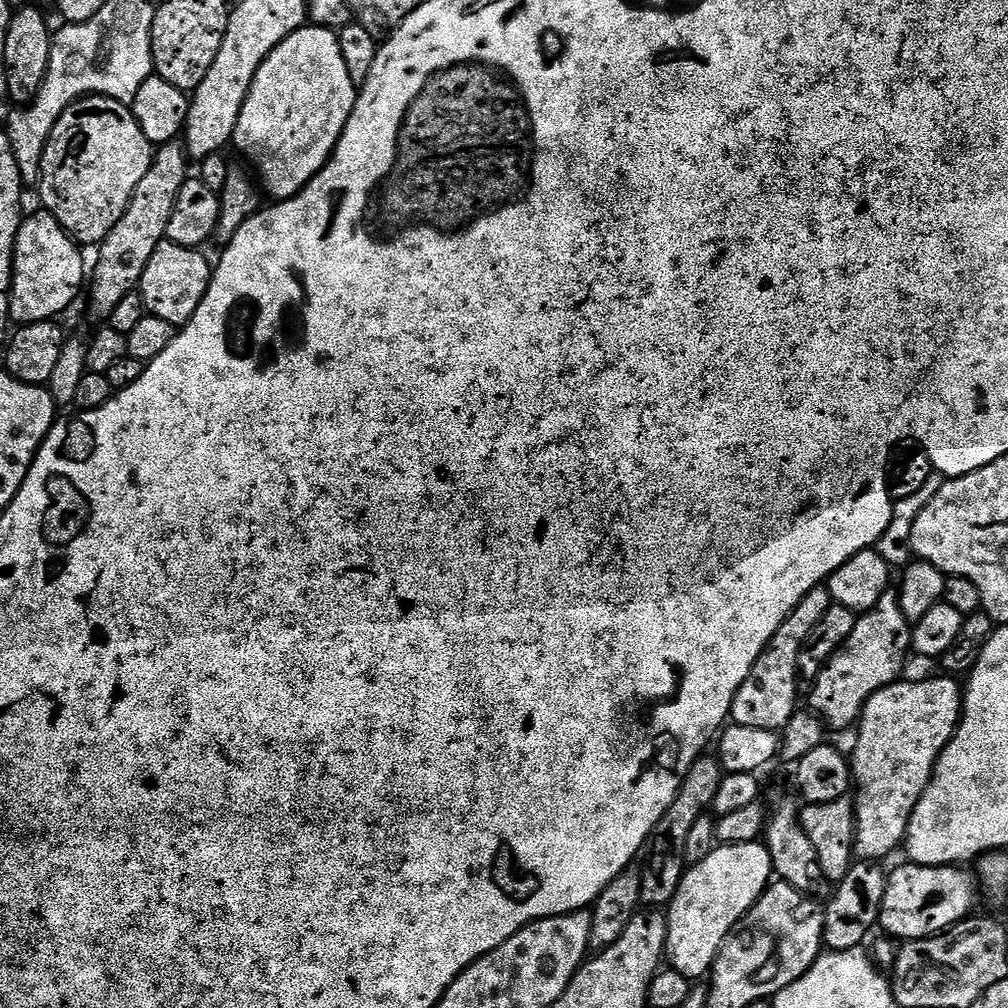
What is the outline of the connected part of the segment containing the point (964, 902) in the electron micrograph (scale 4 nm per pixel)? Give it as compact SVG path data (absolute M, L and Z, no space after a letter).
M903 863L888 872L886 894L882 898L879 927L885 928L889 932L885 932L889 937L895 938L897 941L900 939L900 942L923 940L925 936L947 932L952 925L959 924L961 920L966 920L973 915L972 903L976 900L976 892L978 896L978 884L971 871L969 871L970 873L963 872L963 867L960 866Z

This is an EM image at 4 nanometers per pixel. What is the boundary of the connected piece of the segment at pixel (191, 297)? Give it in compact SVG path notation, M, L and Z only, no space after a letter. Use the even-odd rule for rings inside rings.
M165 238L150 254L150 262L146 262L146 270L142 270L142 278L138 291L144 311L147 315L157 316L165 322L183 326L194 318L206 290L214 275L213 265L203 256L203 251L178 246L173 240Z

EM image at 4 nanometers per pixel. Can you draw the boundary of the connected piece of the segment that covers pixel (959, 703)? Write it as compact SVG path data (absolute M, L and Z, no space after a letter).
M939 674L933 680L907 680L901 678L895 684L880 688L866 702L864 711L860 713L858 721L858 729L860 733L856 736L856 749L850 752L850 763L852 766L852 778L854 781L854 803L856 806L856 847L855 855L864 862L880 862L883 856L888 856L896 847L905 843L908 834L908 823L914 814L914 806L918 806L918 802L922 798L922 794L926 790L926 786L932 780L932 769L936 766L936 760L940 756L940 751L952 741L952 736L956 733L956 727L960 725L960 717L964 706L964 694L962 684L959 679L953 678L948 674Z

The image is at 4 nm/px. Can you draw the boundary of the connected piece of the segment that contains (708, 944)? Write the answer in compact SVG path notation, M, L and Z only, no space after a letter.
M763 843L754 844L720 844L706 858L702 858L702 862L691 865L685 871L682 882L678 886L678 890L674 894L671 904L667 905L666 915L668 917L668 947L666 949L666 960L672 969L678 974L682 974L693 982L699 981L699 976L707 977L712 970L712 963L716 961L716 956L720 952L720 948L724 945L724 940L732 933L733 928L740 923L740 919L752 909L753 906L760 901L760 895L764 893L770 881L773 879L772 859L768 853L767 847Z

